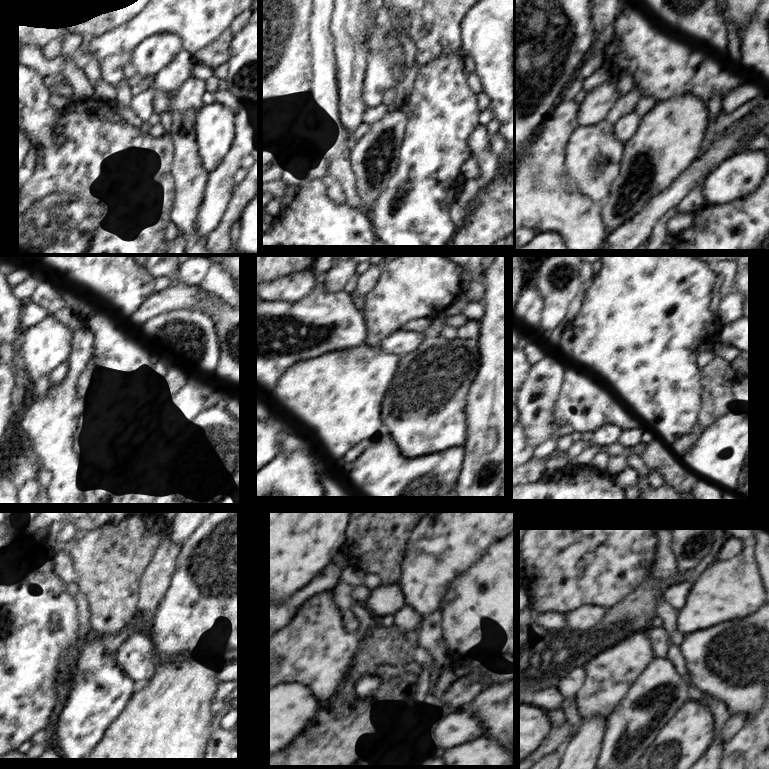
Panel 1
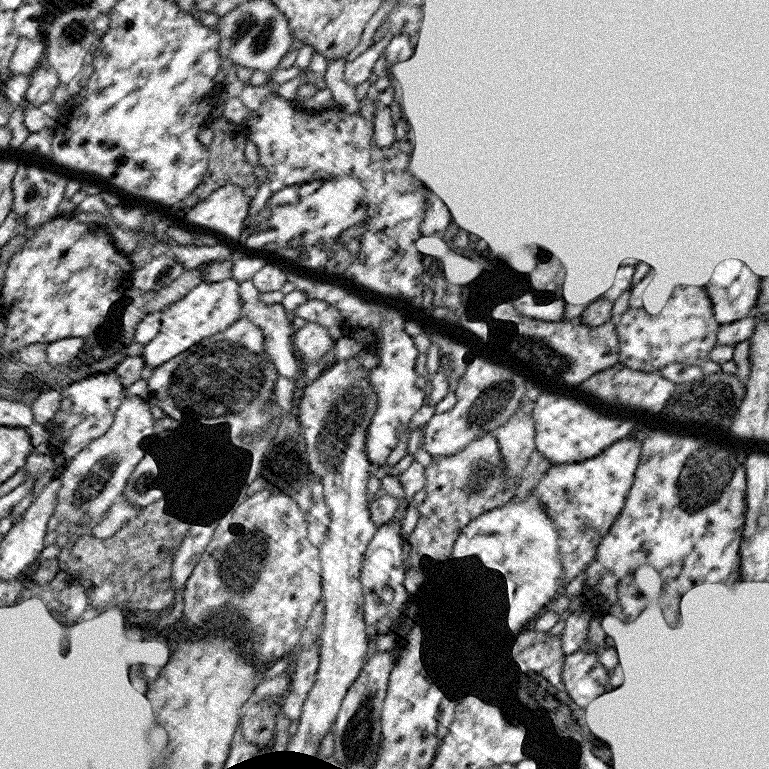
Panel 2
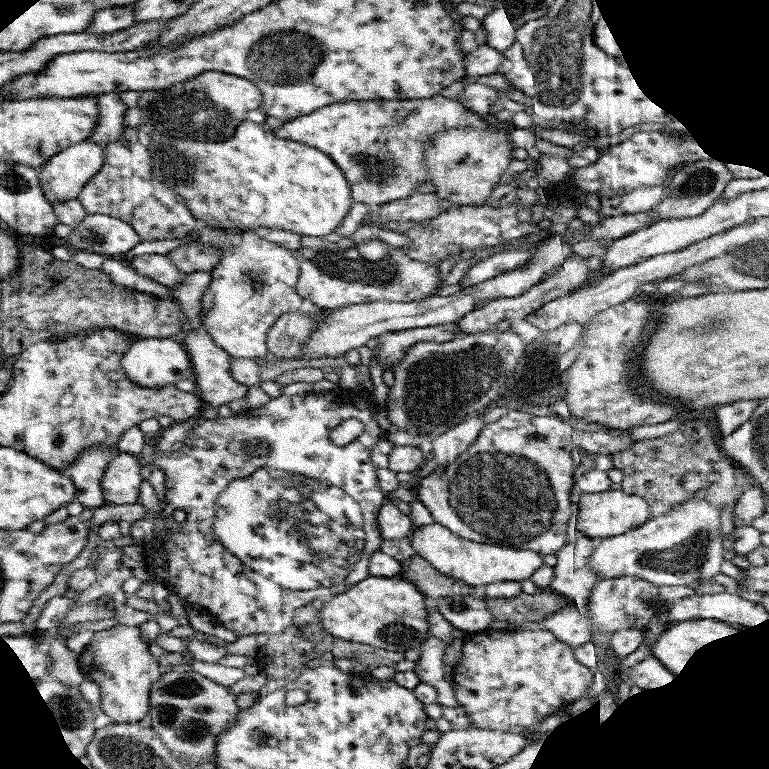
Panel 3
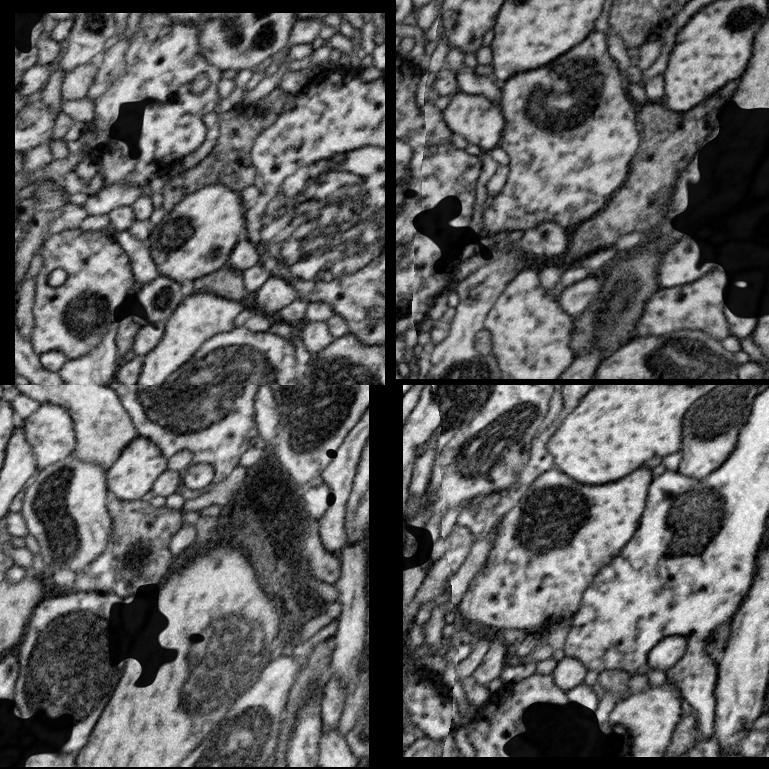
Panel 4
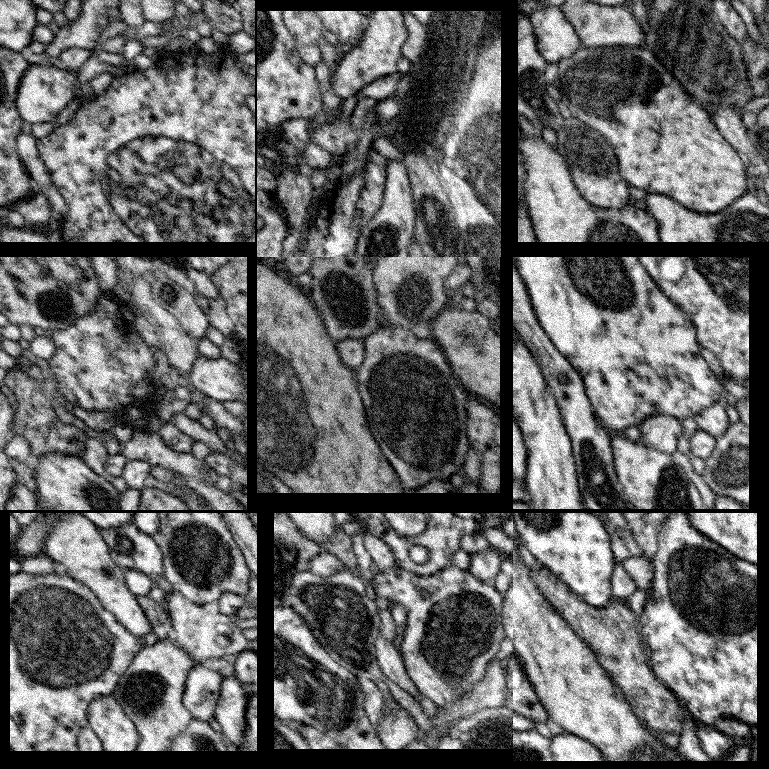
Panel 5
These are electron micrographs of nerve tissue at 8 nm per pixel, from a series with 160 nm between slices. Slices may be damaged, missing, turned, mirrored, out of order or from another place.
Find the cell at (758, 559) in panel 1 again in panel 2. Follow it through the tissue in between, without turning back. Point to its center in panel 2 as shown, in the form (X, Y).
(270, 319)

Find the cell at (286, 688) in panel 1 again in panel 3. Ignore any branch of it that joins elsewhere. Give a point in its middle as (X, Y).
(154, 363)

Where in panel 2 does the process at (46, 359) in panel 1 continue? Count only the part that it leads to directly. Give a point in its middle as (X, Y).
(312, 341)

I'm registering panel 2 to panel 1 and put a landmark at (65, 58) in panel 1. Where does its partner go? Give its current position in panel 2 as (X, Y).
(302, 68)

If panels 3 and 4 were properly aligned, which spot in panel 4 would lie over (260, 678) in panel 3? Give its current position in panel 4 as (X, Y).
(237, 94)

